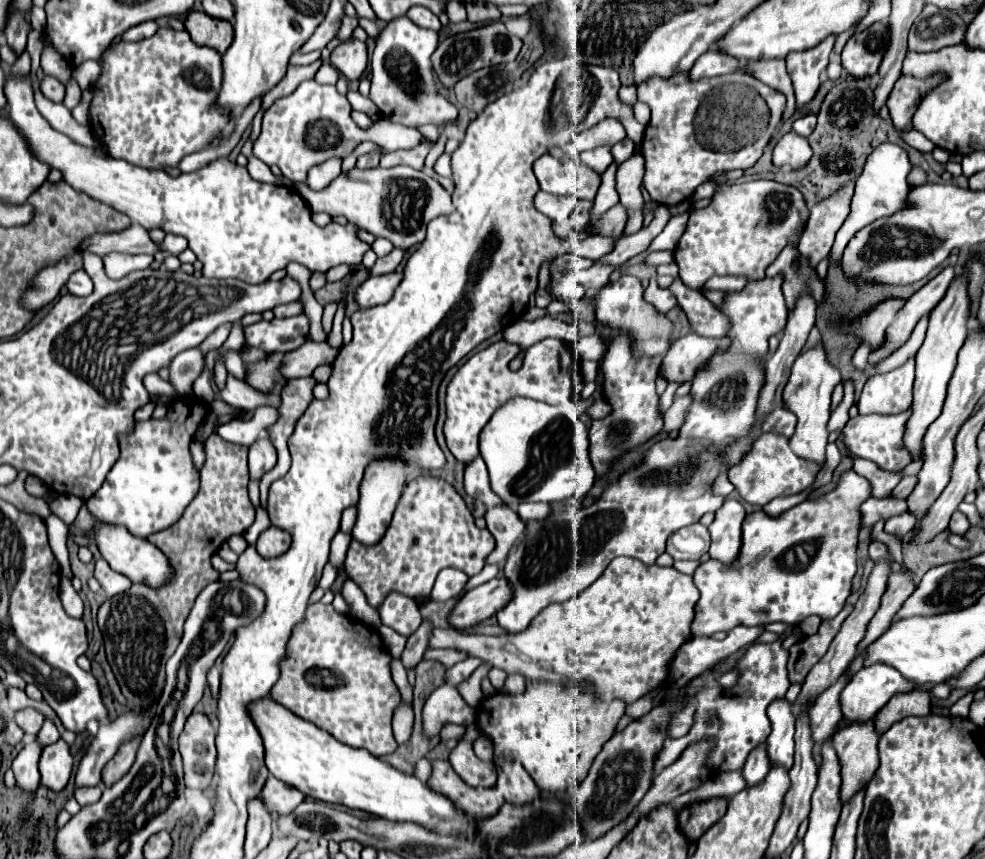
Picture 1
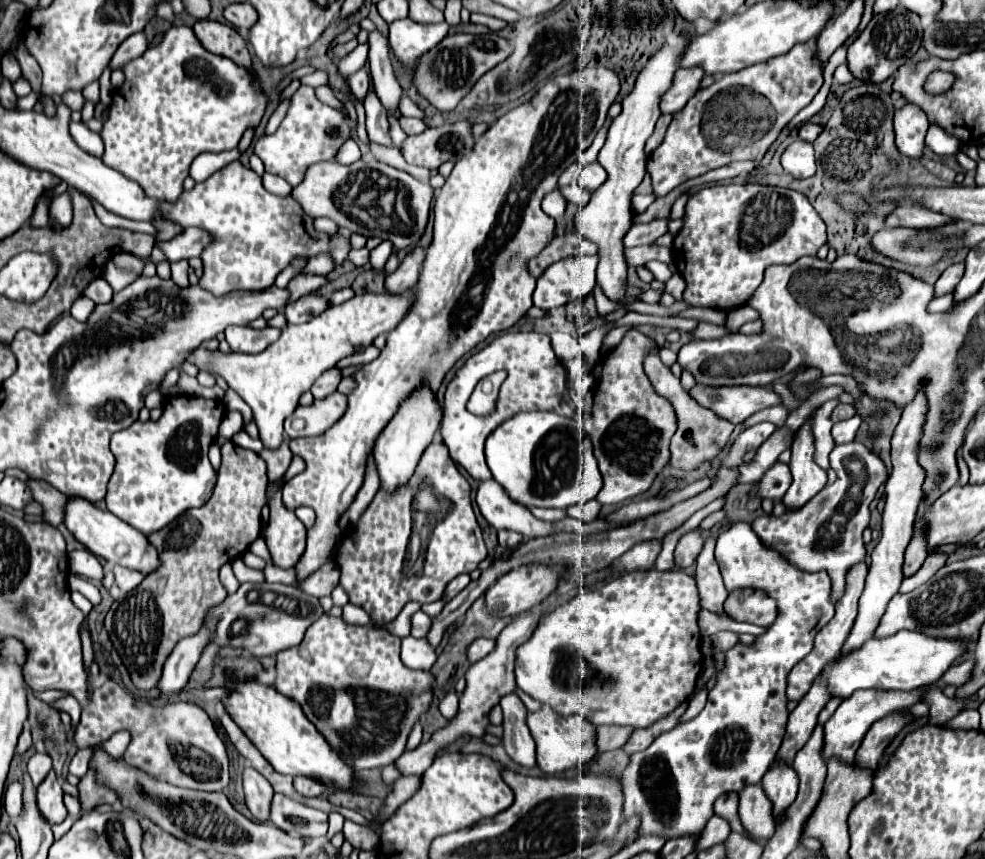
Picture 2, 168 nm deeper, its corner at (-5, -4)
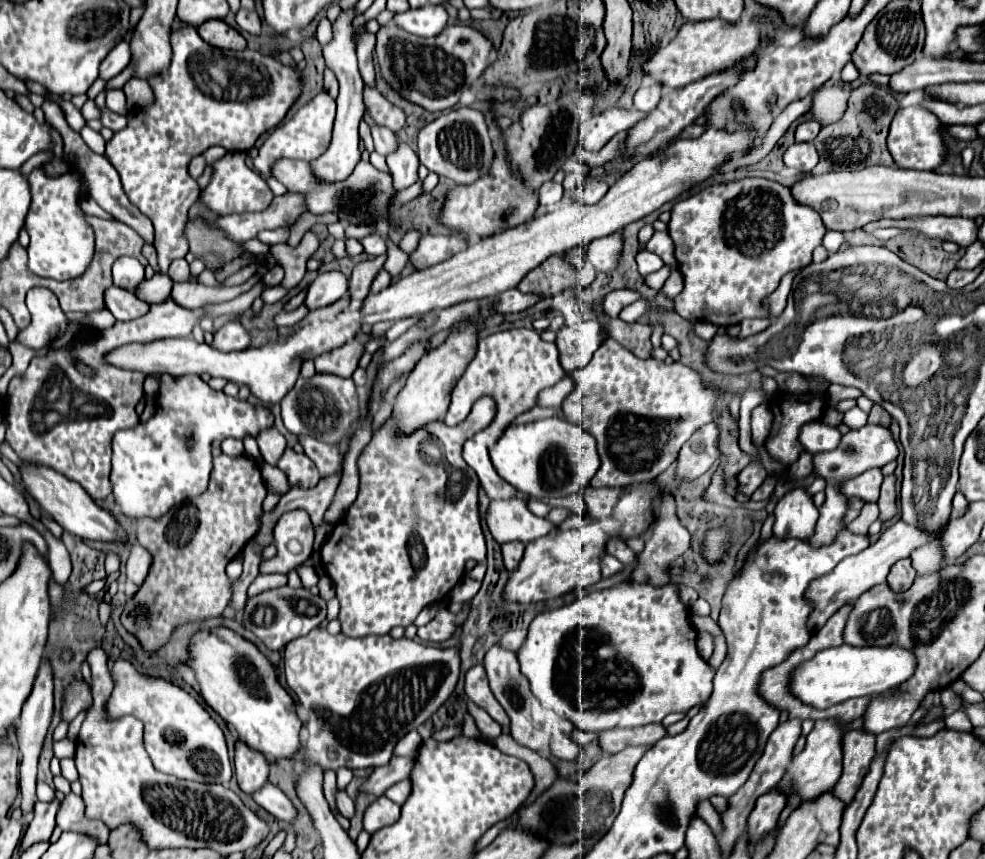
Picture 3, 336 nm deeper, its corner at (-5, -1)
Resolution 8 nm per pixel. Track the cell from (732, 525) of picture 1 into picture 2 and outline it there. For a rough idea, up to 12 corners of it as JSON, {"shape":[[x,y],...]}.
{"shape":[[723,529],[725,589],[781,611],[725,653],[705,709],[629,757],[637,837],[699,835],[761,783],[787,673],[831,621],[831,579]]}

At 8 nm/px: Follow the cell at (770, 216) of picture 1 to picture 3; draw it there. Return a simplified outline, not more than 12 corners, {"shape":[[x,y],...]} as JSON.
{"shape":[[765,178],[671,210],[675,312],[717,326],[811,262],[827,228]]}

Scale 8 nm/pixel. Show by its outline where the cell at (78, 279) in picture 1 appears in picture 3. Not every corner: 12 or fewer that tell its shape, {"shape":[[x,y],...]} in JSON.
{"shape":[[119,286],[105,290],[105,304],[117,320],[143,316],[149,304]]}

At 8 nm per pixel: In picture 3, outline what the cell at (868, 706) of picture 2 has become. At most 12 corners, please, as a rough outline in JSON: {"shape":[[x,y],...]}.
{"shape":[[839,718],[817,720],[781,788],[811,800],[843,770]]}

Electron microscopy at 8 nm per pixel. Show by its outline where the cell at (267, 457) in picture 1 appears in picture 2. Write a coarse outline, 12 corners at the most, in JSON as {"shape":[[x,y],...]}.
{"shape":[[413,289],[363,293],[265,351],[197,347],[277,449],[299,397],[337,361],[393,331]]}

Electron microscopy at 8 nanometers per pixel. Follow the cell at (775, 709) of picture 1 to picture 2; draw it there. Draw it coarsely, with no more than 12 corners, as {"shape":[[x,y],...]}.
{"shape":[[775,763],[761,787],[773,805],[773,817],[797,797],[797,773]]}

